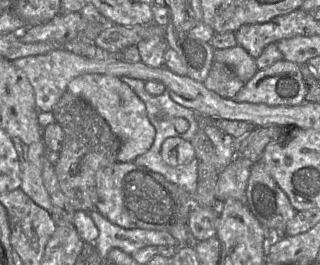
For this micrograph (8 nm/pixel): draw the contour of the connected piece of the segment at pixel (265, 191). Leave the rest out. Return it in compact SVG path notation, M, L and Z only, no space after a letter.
M261 161L252 165L246 189L246 204L267 230L269 237L275 239L285 235L287 223L297 213Z

